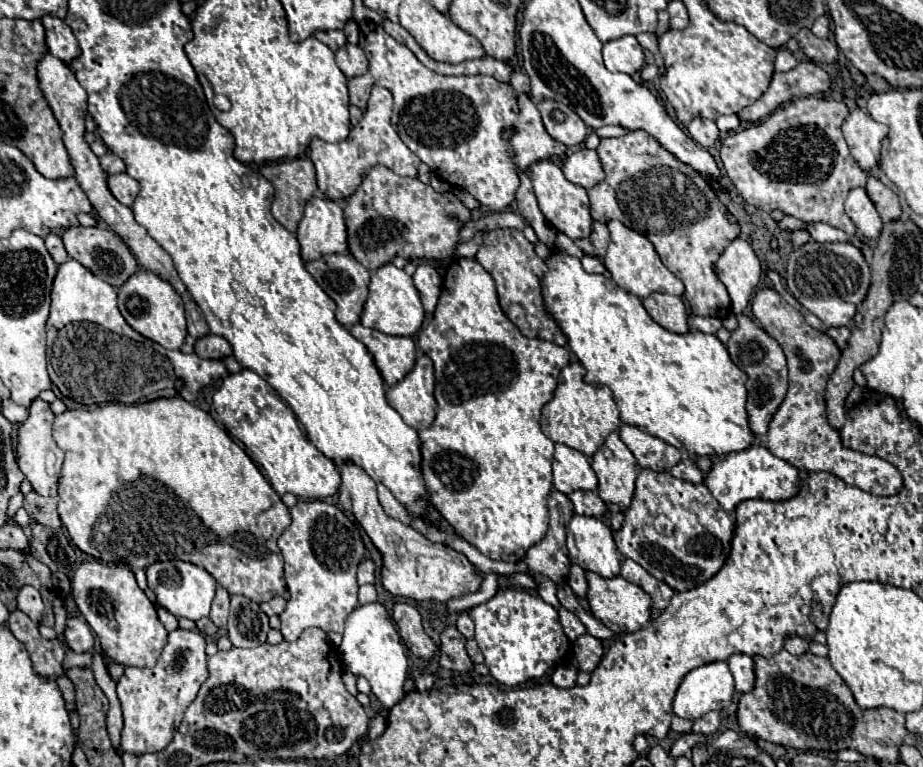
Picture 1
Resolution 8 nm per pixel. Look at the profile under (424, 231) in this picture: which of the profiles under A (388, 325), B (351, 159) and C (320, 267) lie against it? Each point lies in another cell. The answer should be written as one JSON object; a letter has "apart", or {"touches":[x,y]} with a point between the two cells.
{"A":{"touches":[380,266]},"B":{"touches":[375,165]},"C":{"touches":[358,261]}}

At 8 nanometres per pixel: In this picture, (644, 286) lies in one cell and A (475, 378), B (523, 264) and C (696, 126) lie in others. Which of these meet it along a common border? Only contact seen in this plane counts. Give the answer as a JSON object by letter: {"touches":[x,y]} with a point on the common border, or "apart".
{"A":"apart","B":"apart","C":"apart"}

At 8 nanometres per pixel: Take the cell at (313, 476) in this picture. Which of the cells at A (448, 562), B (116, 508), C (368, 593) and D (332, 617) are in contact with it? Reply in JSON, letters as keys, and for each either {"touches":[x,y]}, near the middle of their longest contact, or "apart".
{"A":{"touches":[341,480]},"B":{"touches":[249,455]},"C":"apart","D":{"touches":[313,499]}}

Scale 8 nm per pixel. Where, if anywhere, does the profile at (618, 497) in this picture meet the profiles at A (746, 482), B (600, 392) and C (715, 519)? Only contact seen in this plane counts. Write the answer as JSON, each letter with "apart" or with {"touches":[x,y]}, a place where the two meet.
{"A":"apart","B":{"touches":[602,444]},"C":{"touches":[634,490]}}

